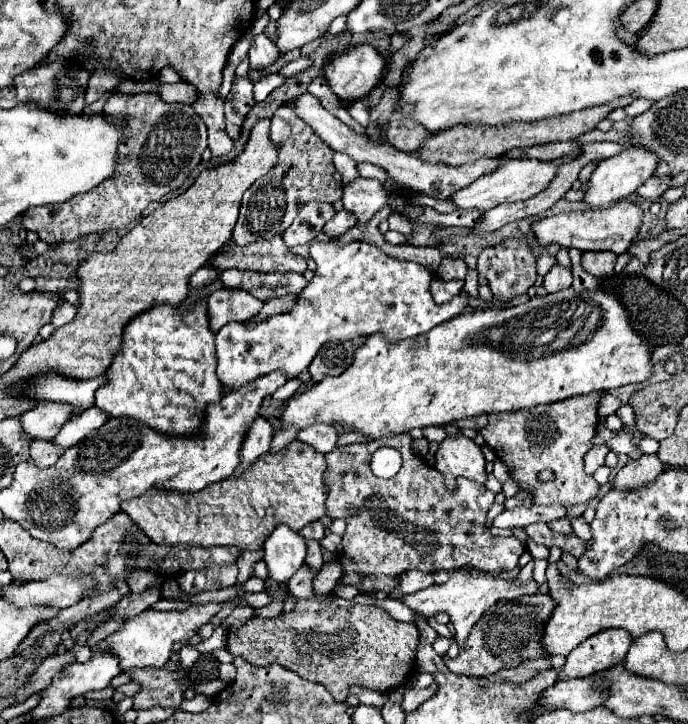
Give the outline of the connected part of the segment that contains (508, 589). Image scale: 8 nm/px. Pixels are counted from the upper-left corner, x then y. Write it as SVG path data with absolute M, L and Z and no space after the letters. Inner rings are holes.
M454 570L450 572L448 582L440 586L430 586L424 588L416 594L408 594L402 598L402 602L412 608L418 614L432 616L436 612L448 612L454 628L456 628L456 642L460 649L464 647L466 636L468 636L472 626L478 622L478 618L498 600L514 600L522 594L536 594L538 584L532 578L530 582L518 582L514 576L492 576L492 574L472 574L470 570Z

